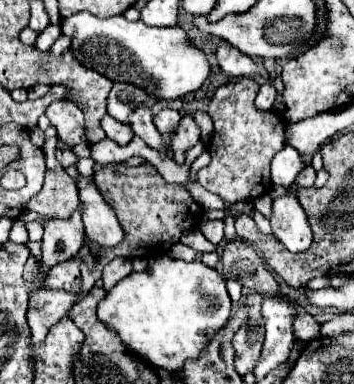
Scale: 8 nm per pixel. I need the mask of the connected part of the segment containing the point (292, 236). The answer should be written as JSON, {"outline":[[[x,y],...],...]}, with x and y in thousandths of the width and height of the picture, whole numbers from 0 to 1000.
{"outline":[[[839,482],[816,492],[811,508],[771,518],[771,560],[766,560],[766,596],[771,612],[822,654],[850,659],[884,628],[879,591],[867,581],[867,560],[839,518]]]}

